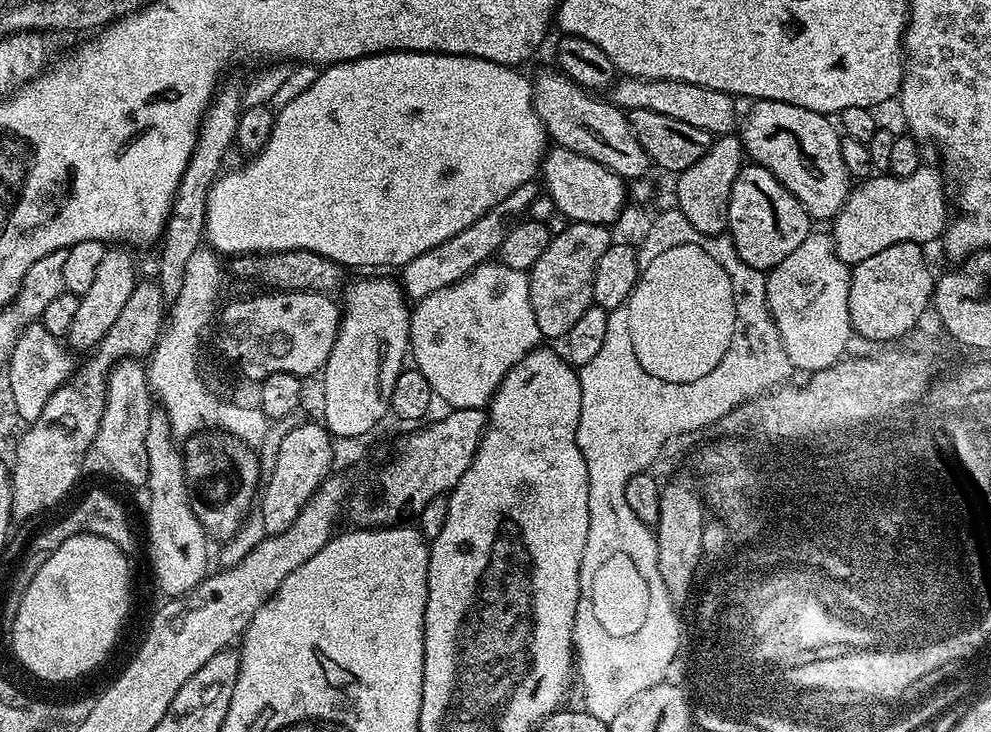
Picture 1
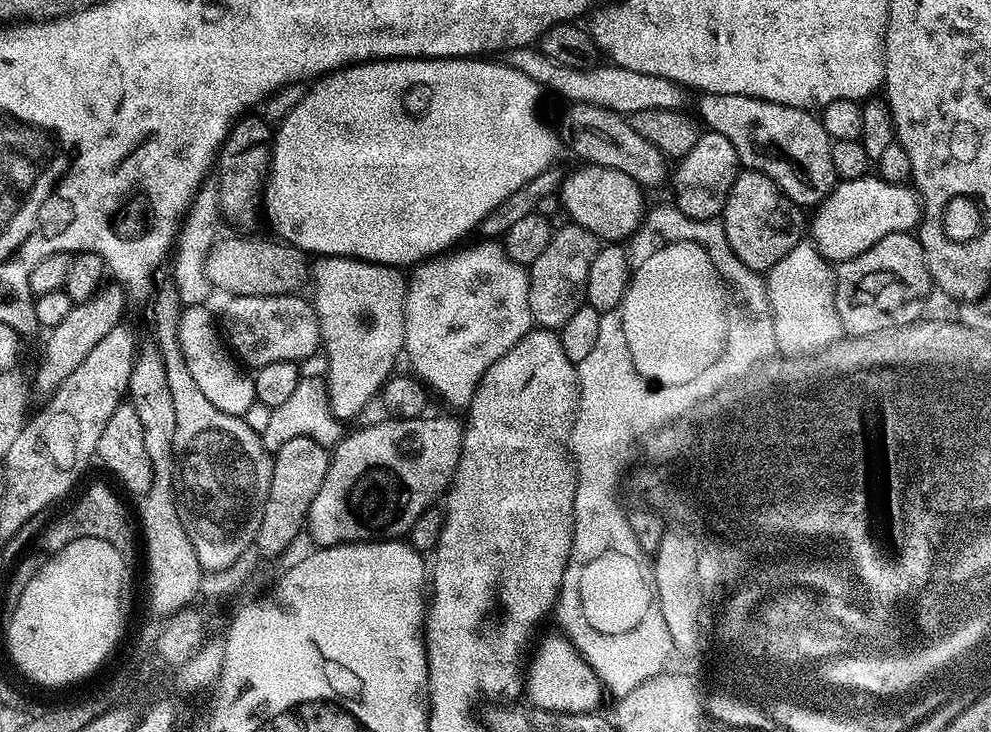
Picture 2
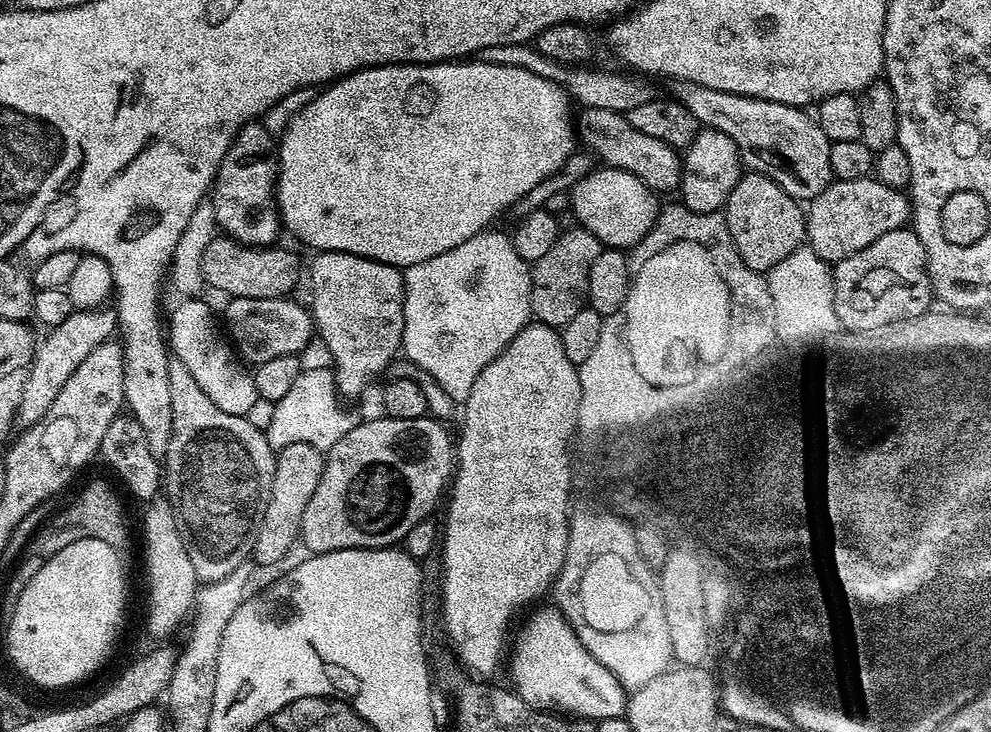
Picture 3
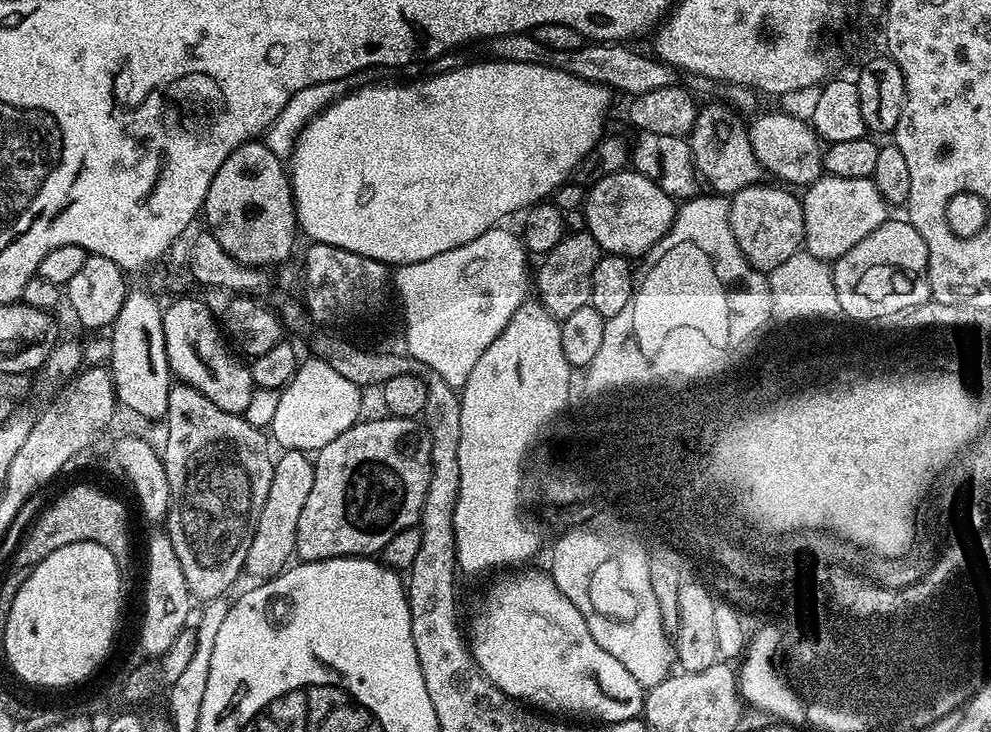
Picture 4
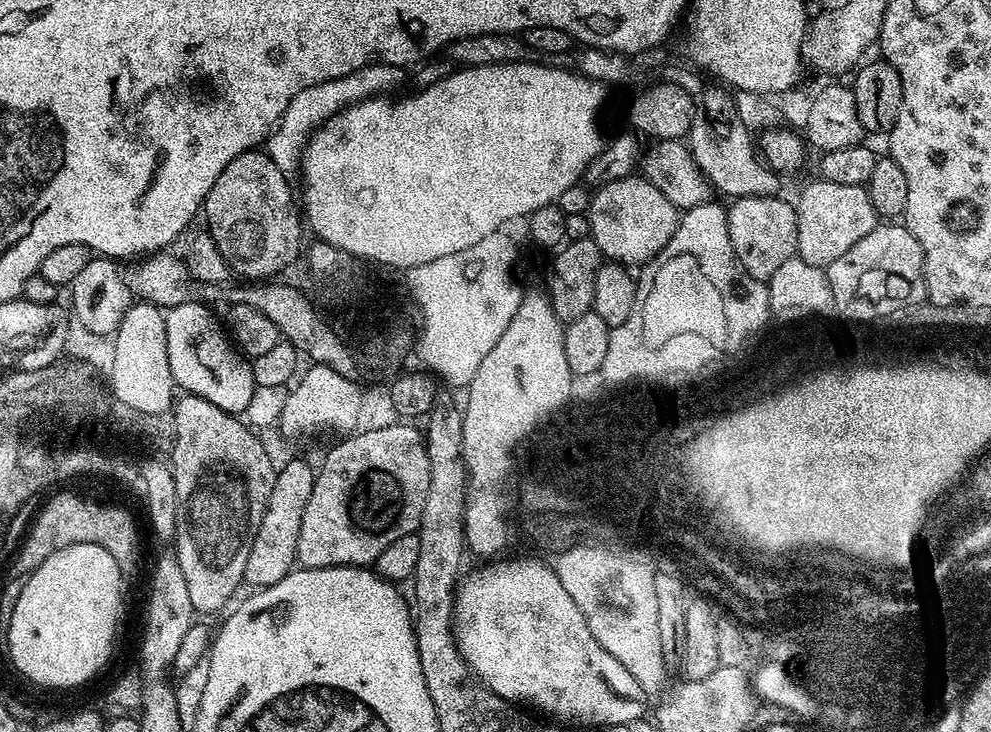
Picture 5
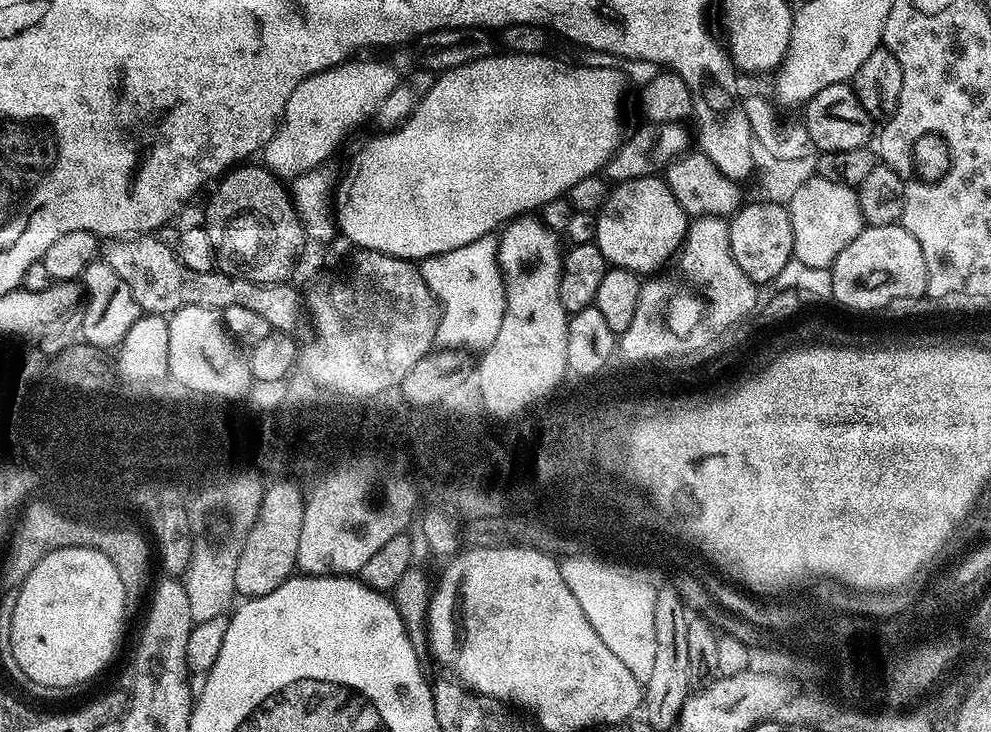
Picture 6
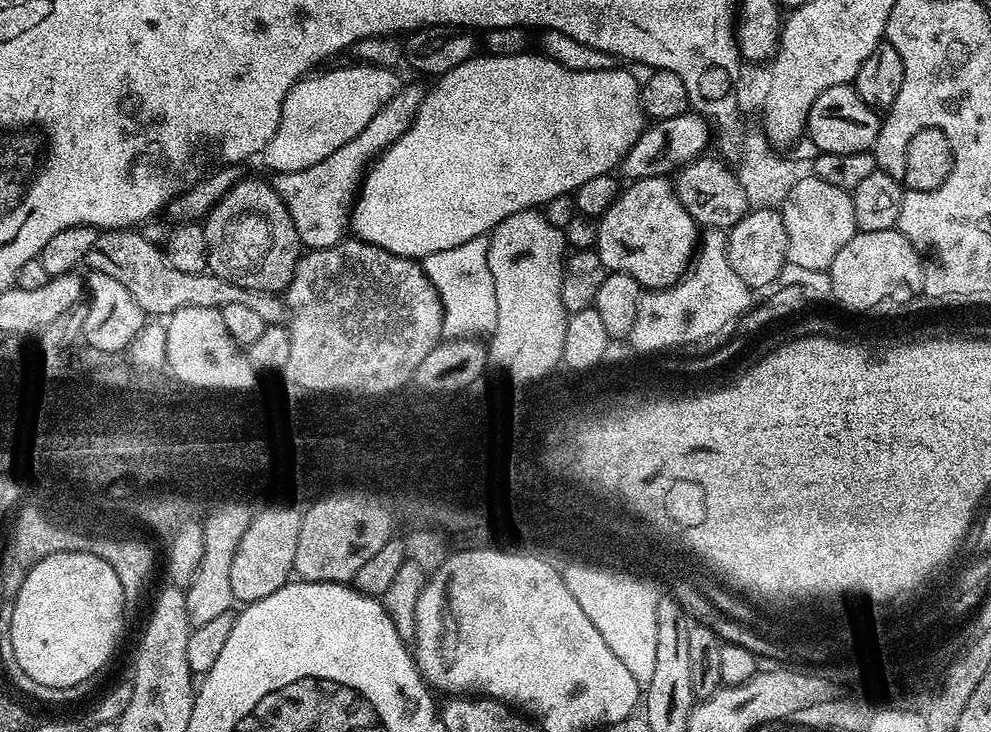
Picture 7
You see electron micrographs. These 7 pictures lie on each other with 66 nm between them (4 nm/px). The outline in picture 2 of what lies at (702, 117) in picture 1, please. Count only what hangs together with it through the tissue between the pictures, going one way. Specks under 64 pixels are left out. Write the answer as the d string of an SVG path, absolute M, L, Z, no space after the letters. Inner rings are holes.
M531 45L512 48L505 53L504 60L512 69L526 74L541 89L550 90L569 103L594 105L623 116L641 110L681 111L685 107L683 105L684 95L686 95L684 86L656 74L643 74L613 64L600 64L589 71L574 70L570 67L562 67L556 60L552 60L540 49Z

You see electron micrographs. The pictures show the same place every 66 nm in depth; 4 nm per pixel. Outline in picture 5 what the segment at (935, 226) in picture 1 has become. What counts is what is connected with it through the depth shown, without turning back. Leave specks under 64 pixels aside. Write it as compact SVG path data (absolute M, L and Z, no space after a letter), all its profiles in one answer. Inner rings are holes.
M816 178L813 184L801 190L800 201L795 201L794 207L798 218L796 251L799 259L822 269L827 269L834 258L842 258L842 254L846 254L854 242L866 238L866 234L870 234L870 230L874 230L878 223L865 186L841 186L838 182Z

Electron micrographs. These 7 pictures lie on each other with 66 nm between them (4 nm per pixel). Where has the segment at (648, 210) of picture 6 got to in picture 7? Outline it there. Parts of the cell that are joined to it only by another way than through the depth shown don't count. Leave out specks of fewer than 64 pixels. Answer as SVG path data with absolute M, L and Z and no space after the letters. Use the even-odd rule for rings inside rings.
M668 176L643 177L641 180L632 180L617 196L610 210L606 210L604 215L599 217L595 251L600 253L609 272L630 274L640 283L641 289L669 288L671 284L679 282L693 263L694 253L698 248L696 231L696 219L688 213L686 206L682 206L673 181Z

